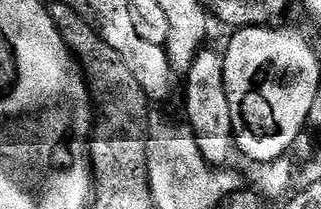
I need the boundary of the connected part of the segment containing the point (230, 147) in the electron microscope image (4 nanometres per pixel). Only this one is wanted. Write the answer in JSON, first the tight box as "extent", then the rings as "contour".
{"extent":[184,47,234,166],"contour":[[[202,47],[189,71],[184,73],[185,116],[203,158],[212,166],[225,166],[229,155],[234,155],[233,127],[231,126],[231,102],[227,102],[225,89],[225,58],[220,51],[212,52]]]}

